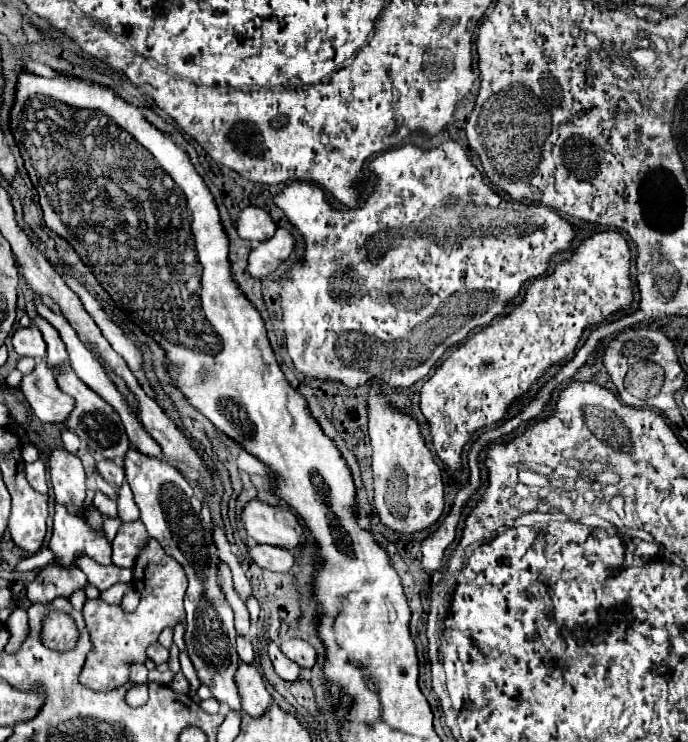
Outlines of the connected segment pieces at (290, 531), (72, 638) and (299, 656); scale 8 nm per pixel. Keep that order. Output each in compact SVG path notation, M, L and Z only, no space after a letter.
M250 500L242 508L240 522L244 524L248 536L260 544L276 544L292 552L300 542L306 540L304 528L300 526L298 518L282 506L270 506L260 500Z
M54 612L44 622L44 644L52 650L68 650L76 644L78 630L64 612Z
M286 638L286 640L280 640L280 650L290 658L294 660L302 670L310 670L316 662L316 650L300 640L300 638Z

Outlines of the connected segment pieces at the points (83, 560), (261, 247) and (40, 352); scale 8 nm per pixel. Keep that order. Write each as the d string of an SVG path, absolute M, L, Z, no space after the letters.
M80 556L80 560L76 560L76 566L88 576L88 582L96 586L100 592L108 590L118 582L133 580L133 568L120 568L114 564L102 566L102 564L96 564L94 560L88 560L88 556Z
M278 228L272 240L260 242L250 252L248 272L254 278L264 278L274 270L278 270L284 264L284 260L288 260L294 254L294 250L296 250L296 238L288 230Z
M36 326L18 328L12 336L12 344L14 344L16 354L20 354L20 356L32 356L32 358L46 356L46 344L44 344L42 334Z

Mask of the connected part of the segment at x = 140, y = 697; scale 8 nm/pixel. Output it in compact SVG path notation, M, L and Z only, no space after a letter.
M133 684L126 693L126 702L132 707L145 704L148 700L148 686L144 684Z

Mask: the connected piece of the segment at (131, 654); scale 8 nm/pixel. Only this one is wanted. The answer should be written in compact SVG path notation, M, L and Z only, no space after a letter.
M148 538L146 546L140 548L135 564L138 564L136 566L138 570L144 569L142 580L136 582L136 590L140 592L140 602L136 612L132 614L122 612L120 606L110 606L100 598L86 600L86 606L84 606L84 618L86 618L86 628L92 640L92 652L86 658L80 682L98 692L106 692L126 684L128 664L144 662L146 648L158 642L160 632L168 626L176 626L180 622L184 624L186 620L182 600L188 588L188 578L182 564L174 560L172 556L168 556L164 548L152 538Z

